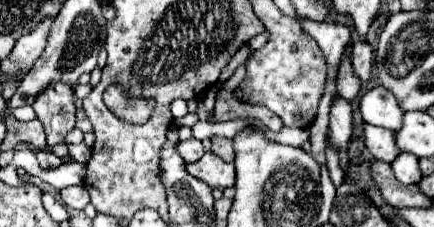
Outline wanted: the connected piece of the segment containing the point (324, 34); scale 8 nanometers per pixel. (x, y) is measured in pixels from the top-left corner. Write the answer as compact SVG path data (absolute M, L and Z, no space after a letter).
M297 18L297 24L301 26L303 32L307 32L317 41L327 60L327 70L329 70L327 78L331 78L331 82L335 82L337 68L339 68L341 56L343 56L343 48L349 42L349 28L339 26L331 20L327 24L327 22L315 22L309 18Z

